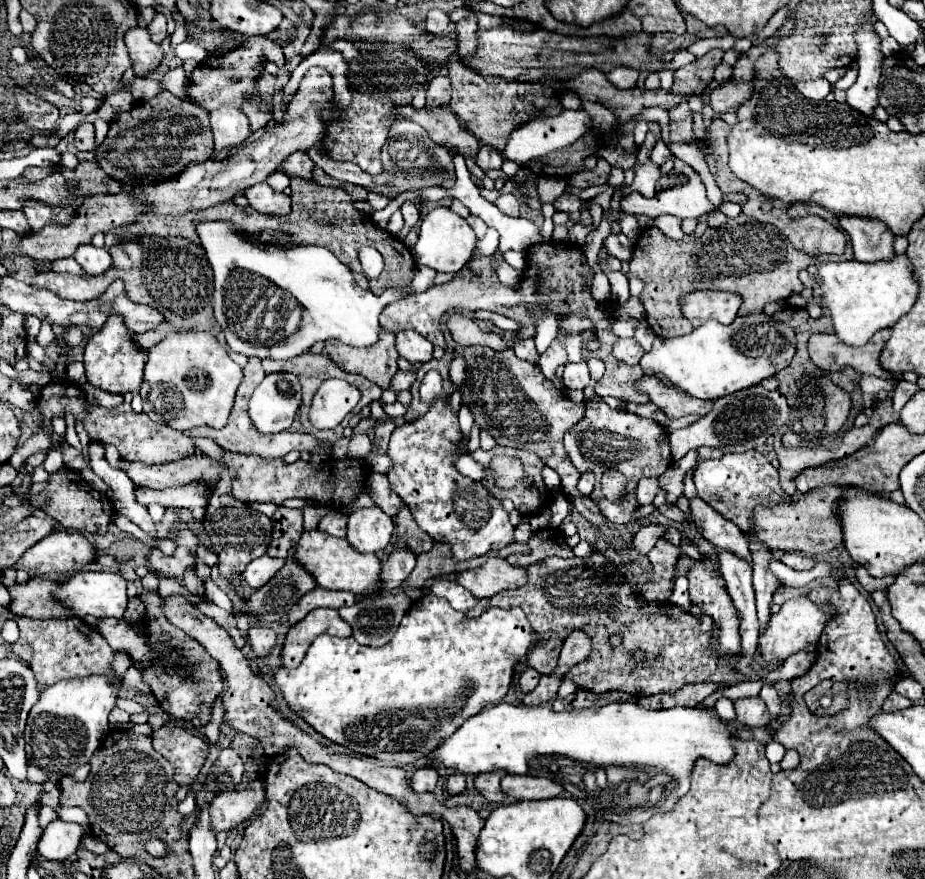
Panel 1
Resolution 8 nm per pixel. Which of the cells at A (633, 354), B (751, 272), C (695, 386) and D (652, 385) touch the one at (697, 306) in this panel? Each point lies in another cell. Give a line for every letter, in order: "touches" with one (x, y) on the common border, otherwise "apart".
A: apart
B: touches (719, 290)
C: touches (717, 320)
D: apart

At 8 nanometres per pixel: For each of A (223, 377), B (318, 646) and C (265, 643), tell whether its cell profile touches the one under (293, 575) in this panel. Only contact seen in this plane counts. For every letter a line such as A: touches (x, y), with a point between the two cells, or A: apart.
A: apart
B: apart
C: touches (263, 624)

